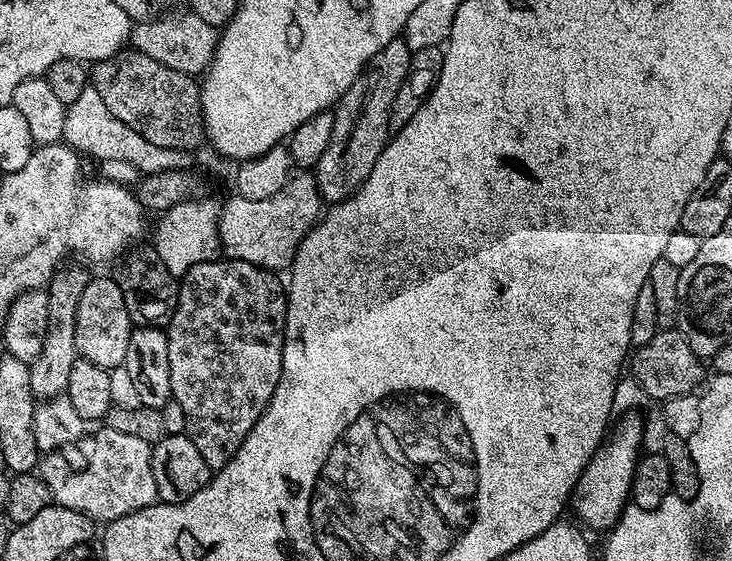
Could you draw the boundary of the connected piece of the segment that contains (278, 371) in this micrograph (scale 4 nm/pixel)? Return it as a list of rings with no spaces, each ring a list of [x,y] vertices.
[[[217,258],[202,262],[190,269],[186,275],[179,277],[180,293],[176,299],[176,308],[166,325],[168,345],[170,346],[170,386],[172,387],[172,399],[178,402],[178,406],[182,406],[182,414],[186,414],[184,432],[190,438],[190,442],[194,442],[194,446],[198,446],[198,451],[202,453],[202,458],[206,458],[206,466],[210,469],[215,470],[226,466],[226,462],[230,462],[230,458],[234,458],[234,454],[238,454],[238,446],[242,446],[246,434],[250,434],[250,430],[254,430],[254,422],[258,422],[258,418],[266,410],[266,406],[278,386],[278,378],[282,374],[284,319],[288,309],[288,298],[285,285],[282,283],[282,280],[280,284],[280,280],[276,276],[279,275],[275,271],[259,268],[250,262]]]

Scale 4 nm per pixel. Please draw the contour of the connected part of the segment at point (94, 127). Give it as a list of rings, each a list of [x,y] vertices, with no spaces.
[[[87,87],[74,98],[72,104],[67,105],[64,114],[64,138],[63,143],[69,148],[76,149],[79,153],[89,152],[92,156],[97,156],[104,162],[115,162],[117,165],[129,164],[136,168],[140,174],[164,172],[172,169],[187,169],[187,151],[178,148],[163,148],[154,146],[154,142],[146,142],[142,134],[130,130],[126,122],[118,122],[110,110],[106,110],[106,102],[98,95],[98,90]]]

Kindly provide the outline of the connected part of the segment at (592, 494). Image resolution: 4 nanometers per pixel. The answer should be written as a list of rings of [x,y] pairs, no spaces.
[[[636,414],[623,415],[579,476],[572,495],[572,510],[588,526],[607,531],[617,523],[631,497],[634,470],[642,454],[642,422]]]

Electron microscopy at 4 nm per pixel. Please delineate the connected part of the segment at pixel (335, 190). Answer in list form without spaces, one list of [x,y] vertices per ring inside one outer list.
[[[404,39],[391,40],[381,52],[370,58],[350,90],[346,90],[340,103],[335,105],[330,146],[326,146],[326,154],[322,154],[314,169],[321,201],[329,205],[338,204],[353,196],[366,178],[370,178],[370,170],[374,170],[374,162],[378,162],[378,154],[382,154],[390,139],[390,106],[394,106],[398,89],[412,71],[412,53]]]

